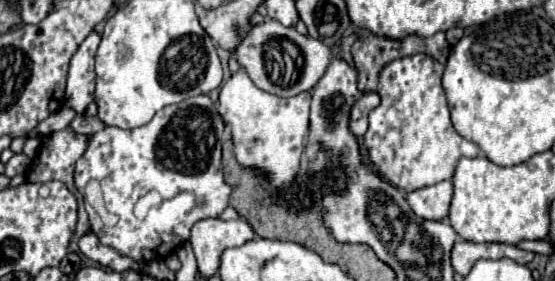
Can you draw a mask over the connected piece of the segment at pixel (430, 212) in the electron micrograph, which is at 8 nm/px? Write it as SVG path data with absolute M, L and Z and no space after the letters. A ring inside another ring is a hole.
M444 180L420 190L414 190L406 196L412 212L422 220L440 220L448 218L450 202L452 202L452 182Z

